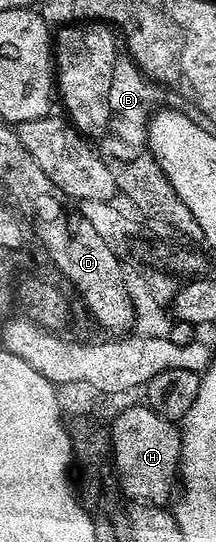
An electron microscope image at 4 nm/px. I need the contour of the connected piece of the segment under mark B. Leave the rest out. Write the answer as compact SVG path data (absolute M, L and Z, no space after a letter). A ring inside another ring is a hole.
M118 33L112 37L113 65L107 90L107 123L104 135L106 153L119 160L134 160L148 151L149 119L162 109L168 102L168 89L152 79L148 79L134 64L129 51L126 50L124 39ZM109 140L109 141L108 141Z

